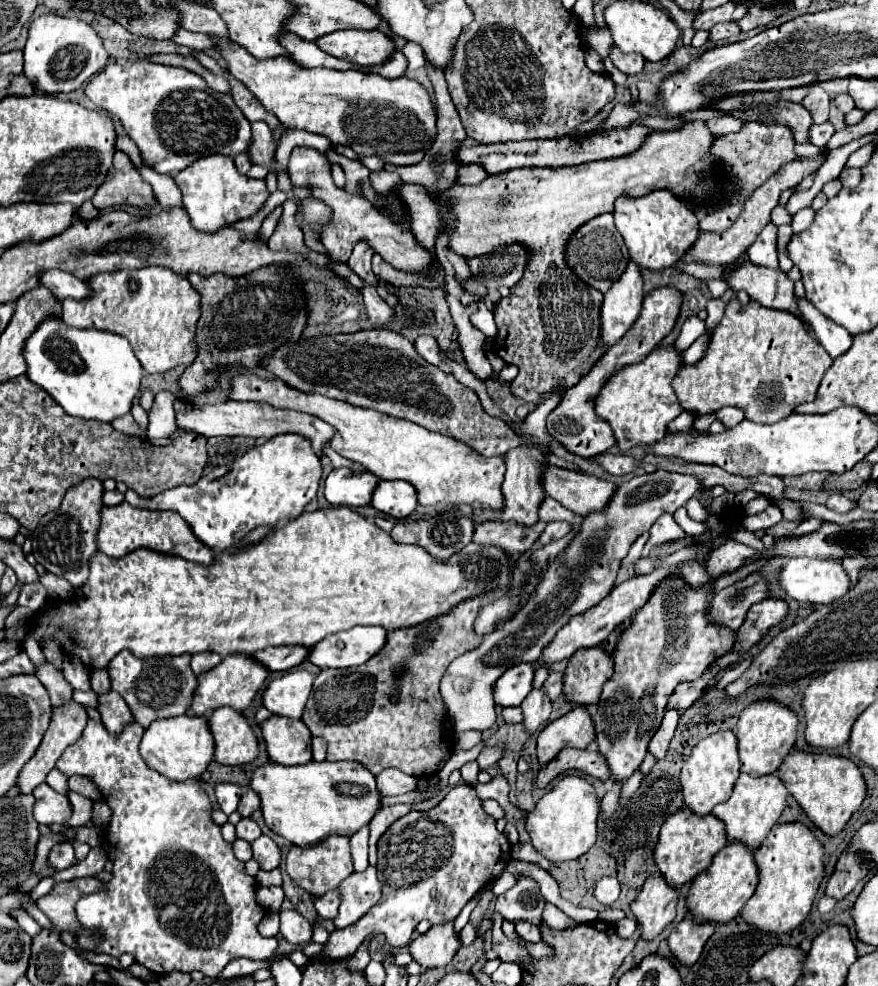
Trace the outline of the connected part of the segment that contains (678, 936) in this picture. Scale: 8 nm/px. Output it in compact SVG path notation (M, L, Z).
M687 913L685 919L675 925L675 931L671 931L667 943L673 951L673 955L681 963L693 965L699 959L705 941L713 935L713 929L715 929L715 925L711 921L697 923L693 919L693 915Z

